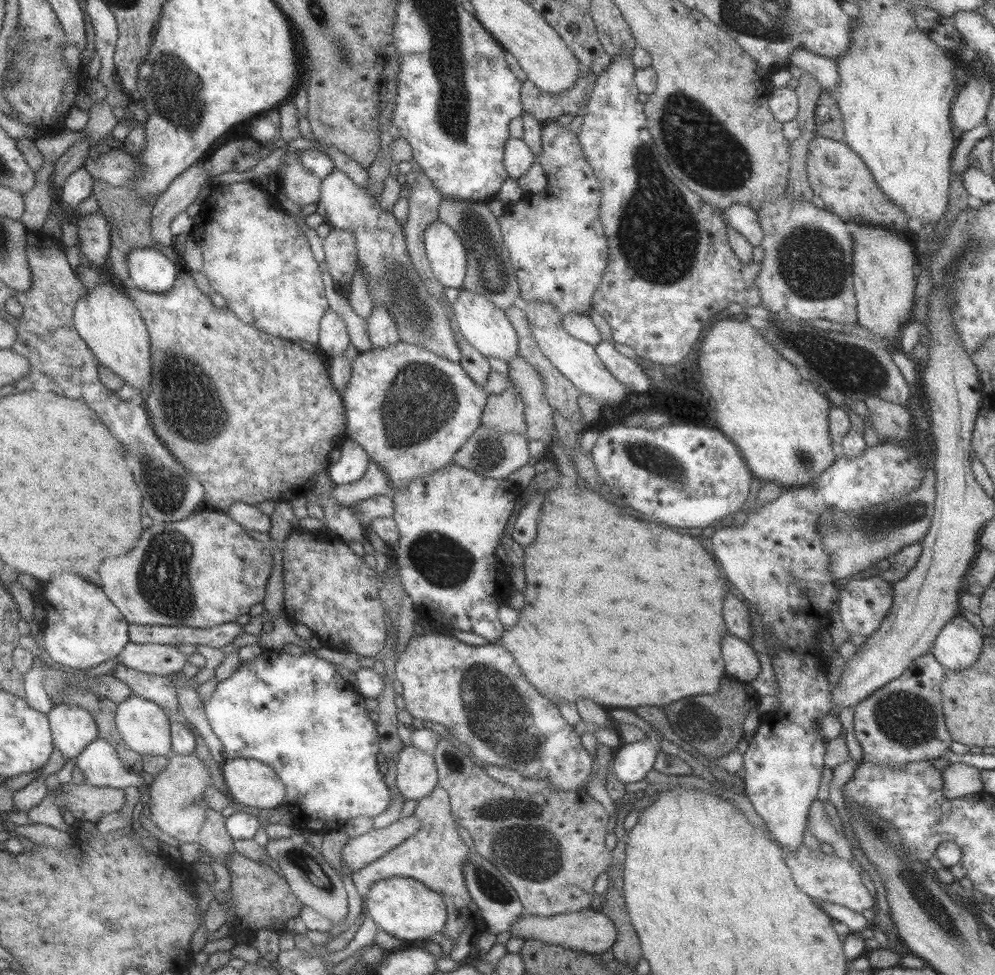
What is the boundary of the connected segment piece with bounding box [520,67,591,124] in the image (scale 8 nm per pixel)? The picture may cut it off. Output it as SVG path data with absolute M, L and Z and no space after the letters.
M581 68L575 84L561 94L545 94L535 84L525 80L520 86L522 112L531 114L542 124L554 121L558 116L581 114L587 105L585 93L588 87L587 74L591 70Z

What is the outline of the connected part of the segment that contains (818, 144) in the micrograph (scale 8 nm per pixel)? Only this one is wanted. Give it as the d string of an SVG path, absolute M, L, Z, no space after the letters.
M815 135L807 146L805 174L807 182L815 194L823 201L823 209L843 219L845 222L873 223L889 231L907 231L913 226L908 222L903 208L897 208L879 190L865 163L844 141L831 140Z

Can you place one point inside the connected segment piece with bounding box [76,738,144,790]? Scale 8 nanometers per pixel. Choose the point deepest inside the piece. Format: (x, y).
(98, 762)

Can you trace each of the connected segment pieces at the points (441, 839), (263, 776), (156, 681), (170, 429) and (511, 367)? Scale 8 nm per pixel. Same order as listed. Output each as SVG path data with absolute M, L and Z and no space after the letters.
M437 786L429 793L429 796L421 798L417 802L412 816L421 823L417 832L401 841L381 858L359 868L358 872L351 873L353 885L360 898L365 900L365 895L367 895L370 886L377 880L392 878L393 876L417 880L443 899L447 920L440 932L441 935L449 938L451 944L455 944L459 934L463 932L463 928L471 926L471 928L477 930L477 935L473 935L473 938L477 939L485 931L484 924L481 916L479 916L479 907L473 903L473 899L467 893L462 873L463 862L467 858L468 849L455 830L456 822L450 812L446 790Z
M225 759L221 775L232 801L257 809L277 809L284 803L284 787L275 772L265 764L253 759Z
M116 664L110 674L127 684L133 696L137 695L151 700L157 706L165 708L165 710L171 710L171 712L180 710L177 693L171 685L172 681L166 677L136 672L121 664Z
M183 268L176 275L173 287L165 293L147 293L135 286L128 289L121 288L122 296L128 299L137 308L142 322L146 325L149 334L149 357L151 357L151 382L150 392L140 401L148 412L150 425L159 440L169 448L175 460L181 464L189 474L193 474L204 490L204 506L225 512L228 506L234 502L245 502L245 504L258 505L263 500L291 501L304 497L314 486L317 473L321 467L329 466L328 454L333 449L335 440L341 440L345 433L346 418L341 396L334 390L323 360L316 352L308 352L301 348L298 343L290 340L279 339L257 328L251 328L237 320L233 312L227 308L215 308L207 295L202 294L195 286L194 278Z
M519 354L513 356L507 362L508 381L515 385L520 392L520 398L524 405L525 432L529 436L525 440L547 441L551 436L556 436L553 426L553 413L543 393L543 386L537 370L525 362Z

